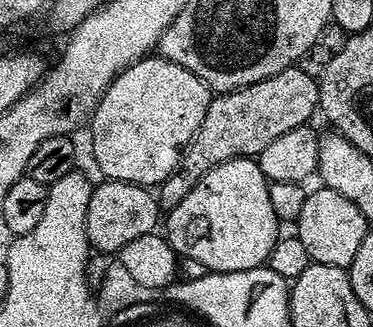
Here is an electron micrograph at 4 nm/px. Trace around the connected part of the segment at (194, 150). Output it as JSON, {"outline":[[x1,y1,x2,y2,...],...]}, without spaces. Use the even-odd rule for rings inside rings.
{"outline":[[289,68,266,80,243,86,240,90,220,92,213,97,176,171,158,187,158,201,165,211,182,204,190,188,194,188,194,184,198,184,198,180,202,180,202,176,206,176,206,172,218,164,228,162,231,158,256,158,266,144,278,140,278,136,290,132,290,128,305,125,308,117,317,113,320,105,317,79,300,69]]}

